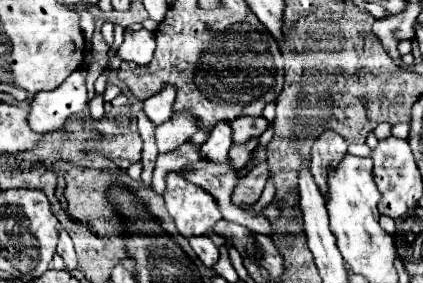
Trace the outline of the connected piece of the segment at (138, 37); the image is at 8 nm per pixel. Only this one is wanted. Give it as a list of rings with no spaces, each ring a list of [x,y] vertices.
[[[146,29],[140,31],[124,31],[124,43],[118,47],[118,55],[124,61],[134,61],[138,65],[146,65],[154,53],[154,35]]]

